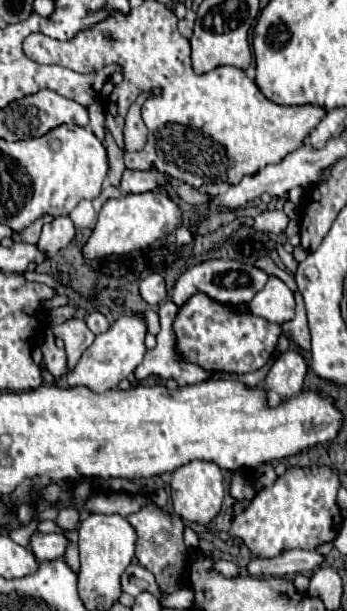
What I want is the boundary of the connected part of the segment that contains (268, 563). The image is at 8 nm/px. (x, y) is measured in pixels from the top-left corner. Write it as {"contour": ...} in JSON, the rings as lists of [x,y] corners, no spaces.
{"contour":[[[289,550],[275,558],[255,558],[247,572],[251,576],[285,576],[285,574],[299,574],[315,570],[319,564],[323,564],[325,558],[317,552],[309,550]]]}

